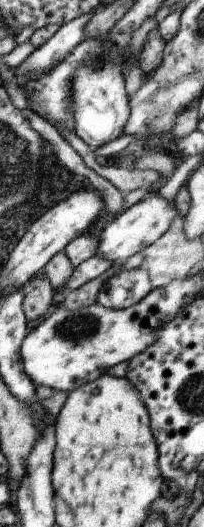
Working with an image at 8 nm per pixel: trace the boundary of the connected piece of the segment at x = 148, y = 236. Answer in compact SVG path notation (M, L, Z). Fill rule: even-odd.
M160 194L149 195L139 204L120 213L99 232L100 244L96 255L114 263L124 264L132 256L144 252L157 242L171 228L178 214L173 202L165 200Z

